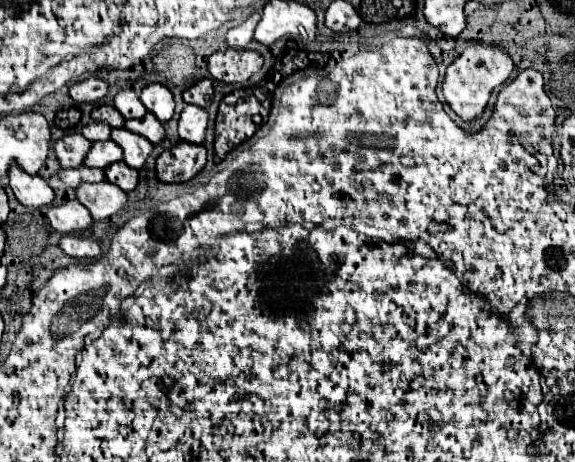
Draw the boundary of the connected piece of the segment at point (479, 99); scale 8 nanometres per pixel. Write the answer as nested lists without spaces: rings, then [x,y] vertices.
[[[473,42],[447,68],[441,90],[443,90],[443,96],[445,96],[447,104],[451,106],[451,110],[455,114],[459,114],[465,122],[471,122],[483,114],[485,106],[489,104],[491,92],[509,80],[511,70],[513,70],[513,60],[503,50],[499,50],[497,46],[485,46],[485,44]]]

